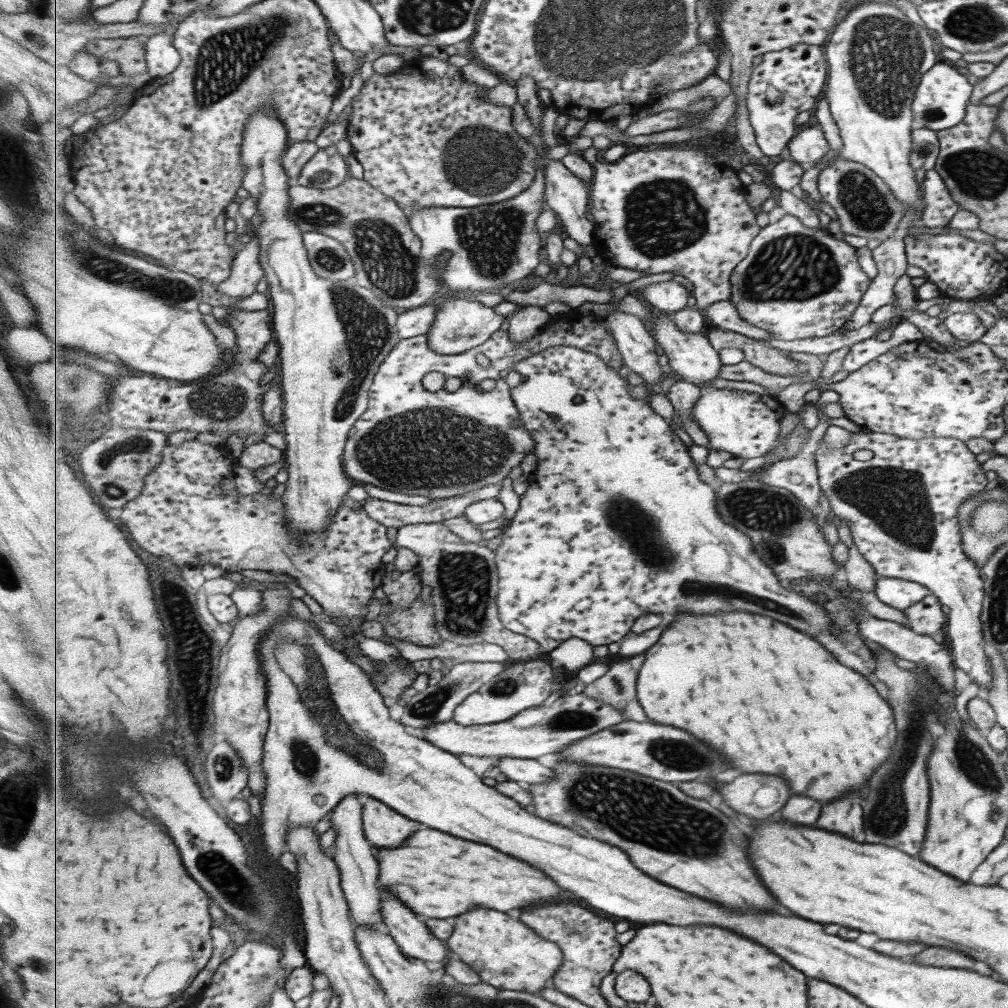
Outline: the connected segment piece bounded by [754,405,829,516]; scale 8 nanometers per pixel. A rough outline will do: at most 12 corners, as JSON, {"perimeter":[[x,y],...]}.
{"perimeter":[[818,422],[805,448],[754,479],[790,490],[814,516],[819,510],[814,450],[829,426]]}

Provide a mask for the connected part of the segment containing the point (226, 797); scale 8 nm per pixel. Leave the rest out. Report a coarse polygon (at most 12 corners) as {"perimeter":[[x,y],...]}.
{"perimeter":[[227,739],[205,766],[222,805],[249,787],[249,769]]}

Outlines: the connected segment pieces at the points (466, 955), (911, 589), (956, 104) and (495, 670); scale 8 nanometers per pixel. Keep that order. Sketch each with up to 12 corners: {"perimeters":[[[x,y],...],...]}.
{"perimeters":[[[509,914],[457,918],[446,946],[497,988],[541,994],[561,947]],[[878,576],[873,592],[901,612],[930,594],[917,582]],[[939,61],[920,78],[913,129],[946,130],[966,113],[972,80]],[[462,662],[407,700],[400,722],[451,721],[511,662]]]}

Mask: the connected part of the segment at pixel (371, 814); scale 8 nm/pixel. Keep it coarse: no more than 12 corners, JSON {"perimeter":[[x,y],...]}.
{"perimeter":[[377,798],[364,804],[365,836],[399,848],[423,824]]}

